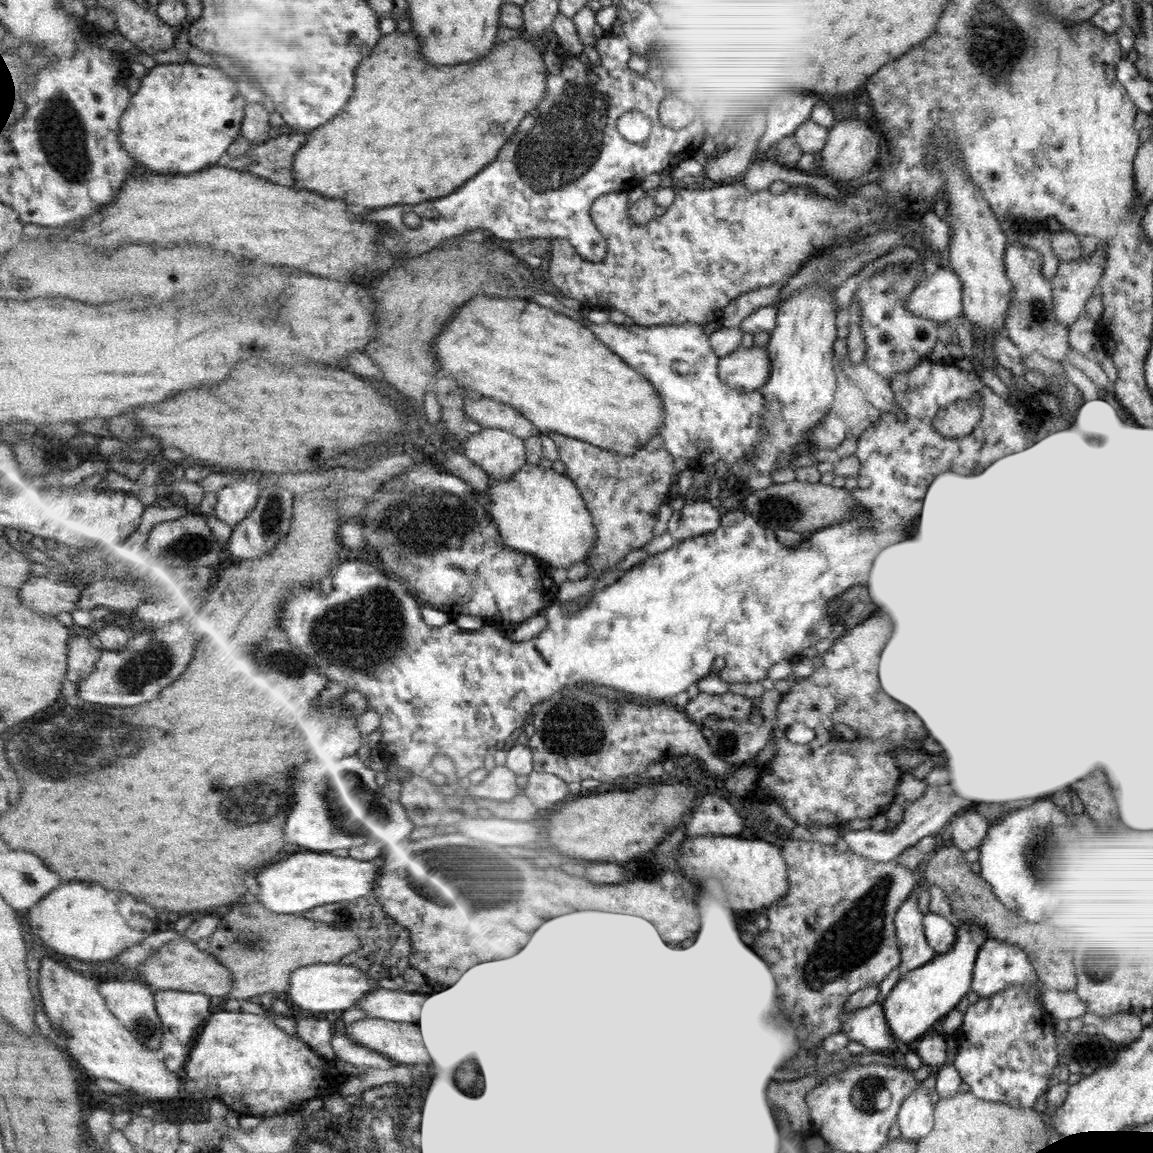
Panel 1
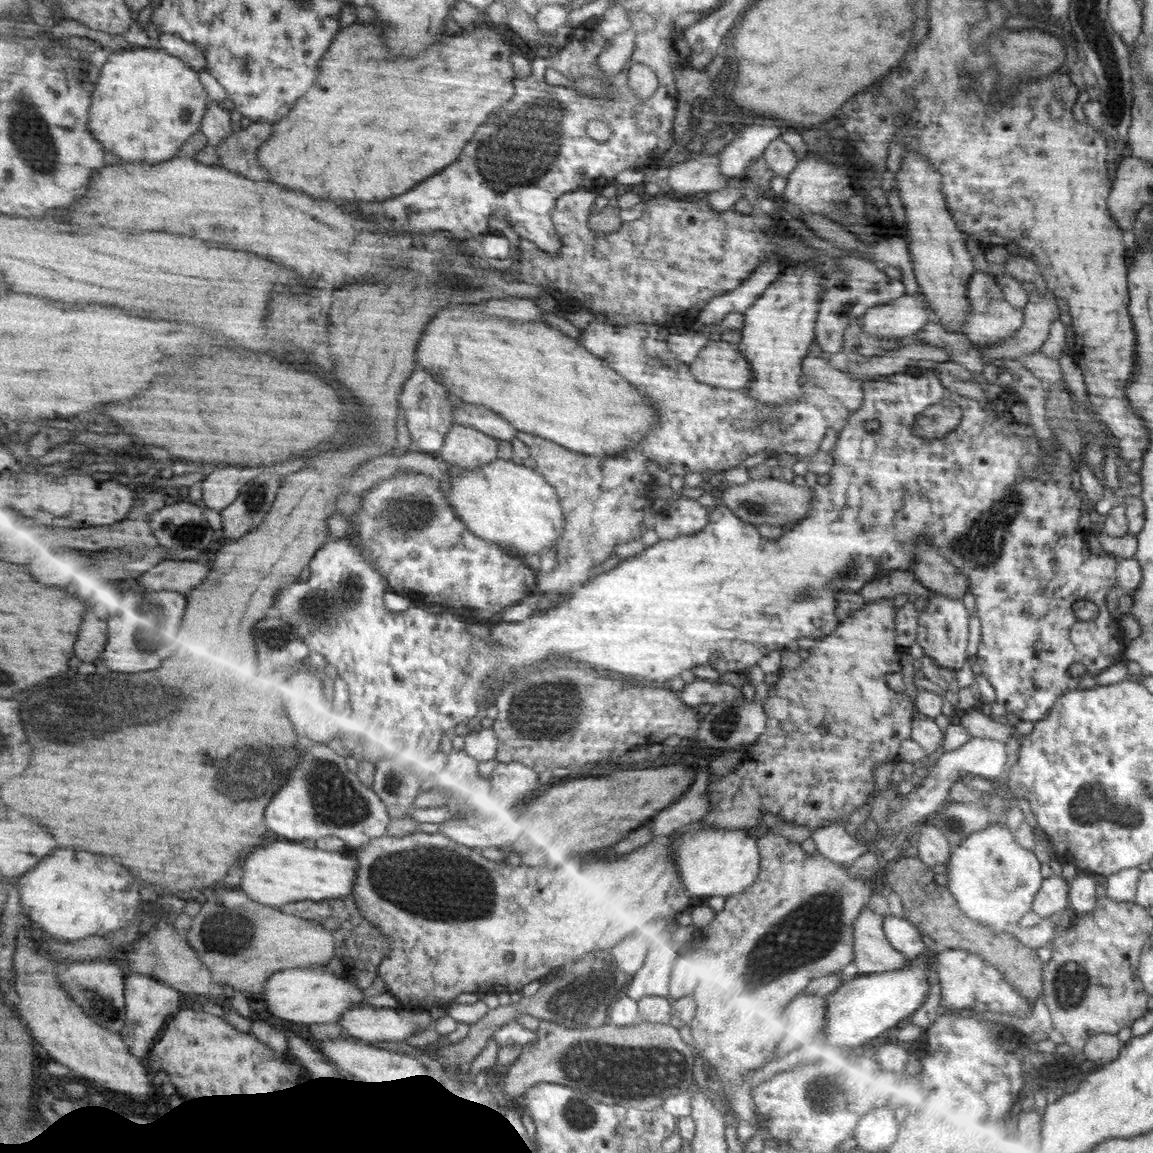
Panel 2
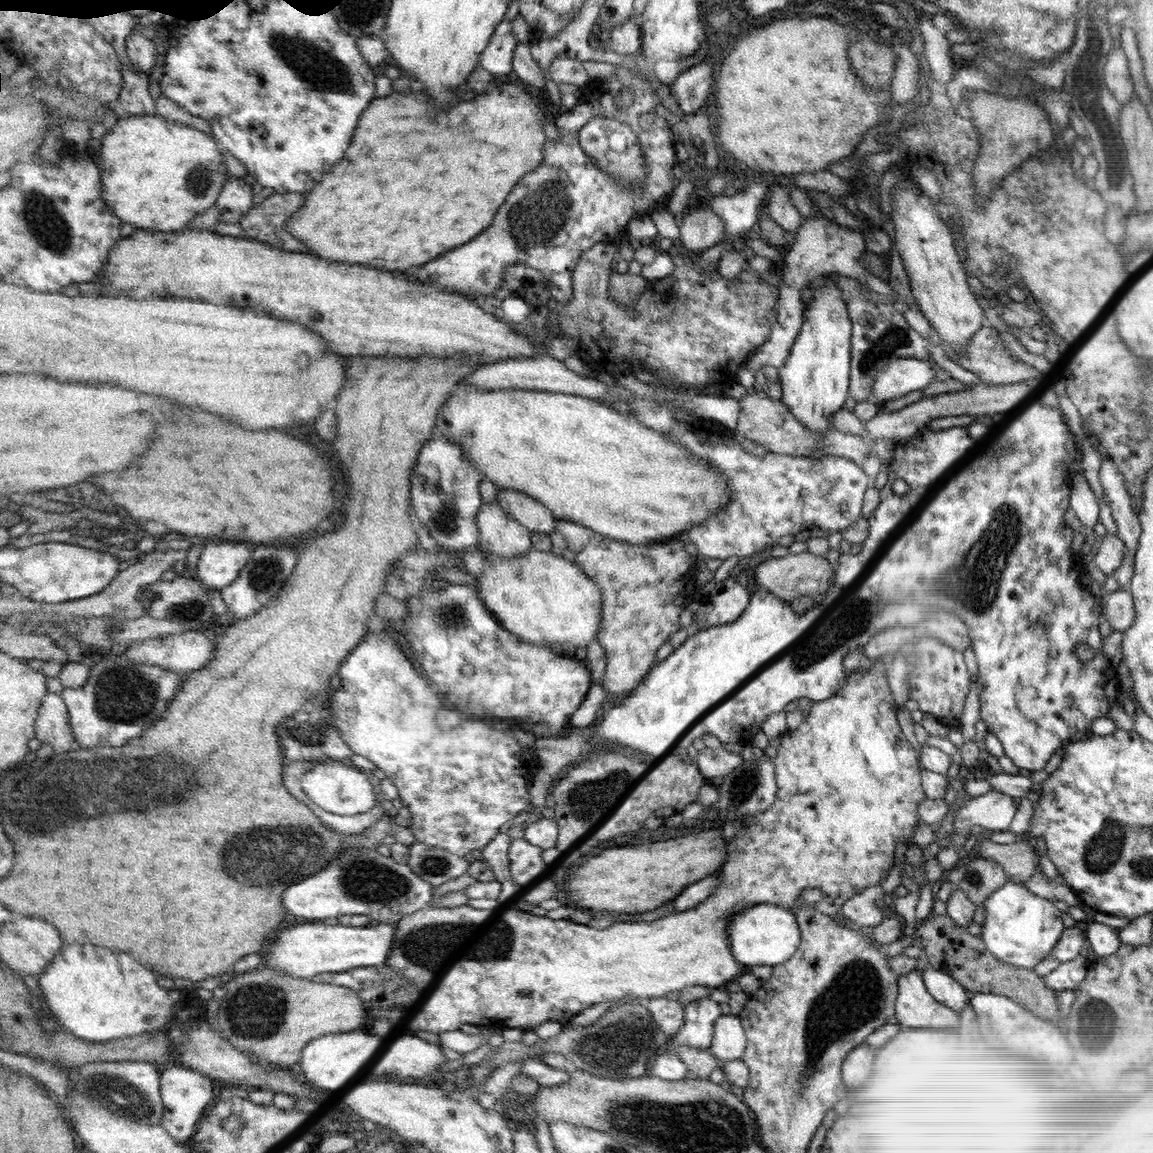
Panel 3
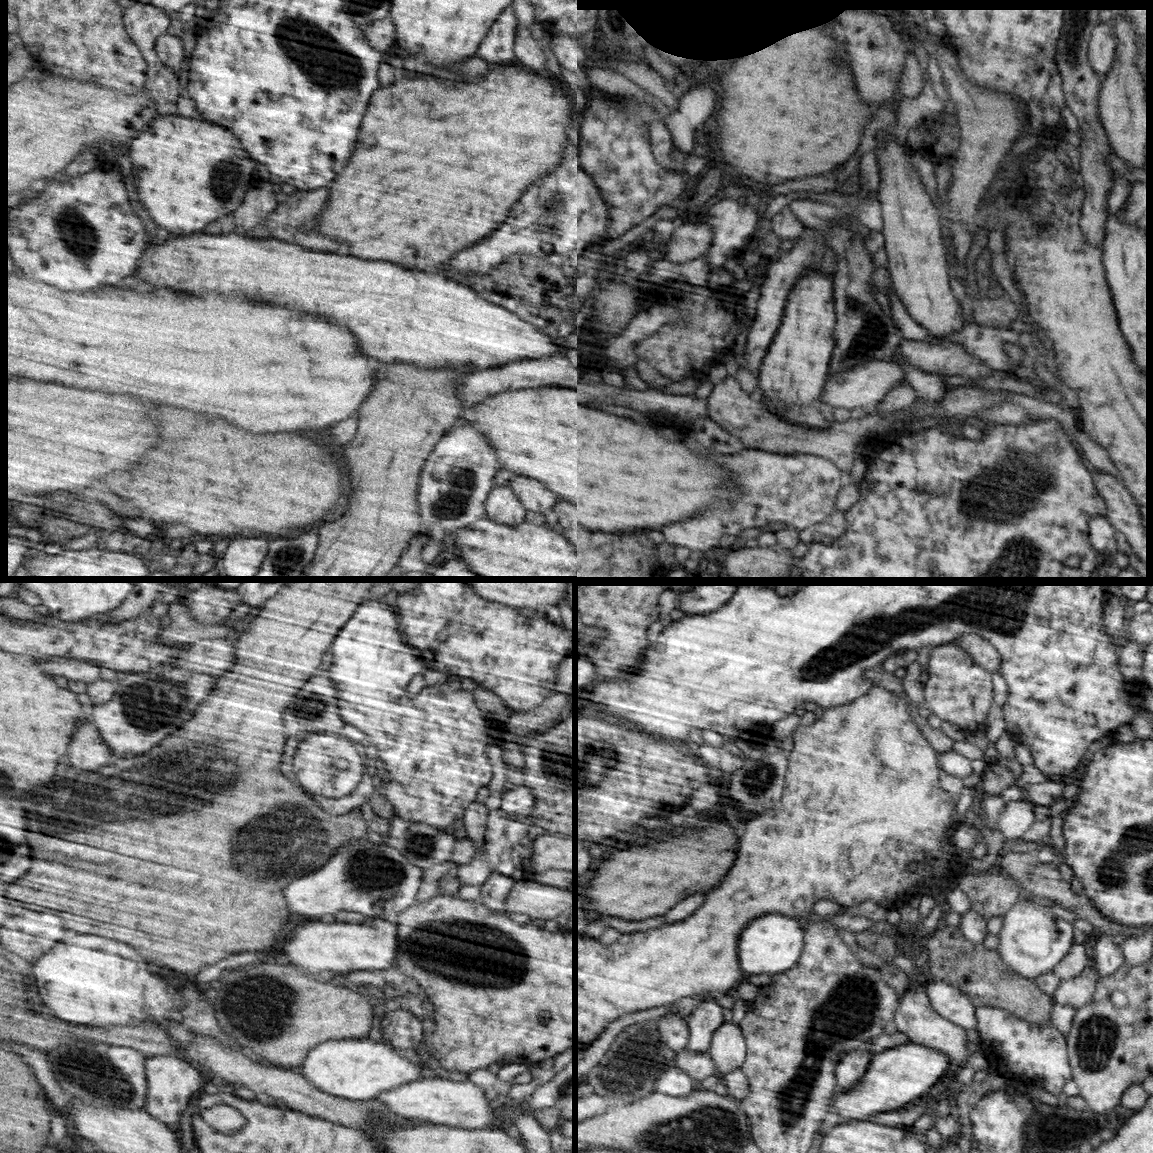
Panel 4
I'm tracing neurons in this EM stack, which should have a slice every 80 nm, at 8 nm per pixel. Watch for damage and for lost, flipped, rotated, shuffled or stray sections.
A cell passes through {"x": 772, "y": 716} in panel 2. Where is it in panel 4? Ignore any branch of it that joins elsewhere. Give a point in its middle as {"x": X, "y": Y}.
{"x": 862, "y": 797}

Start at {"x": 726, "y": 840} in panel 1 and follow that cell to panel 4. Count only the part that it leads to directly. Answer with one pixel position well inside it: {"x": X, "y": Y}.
{"x": 774, "y": 944}

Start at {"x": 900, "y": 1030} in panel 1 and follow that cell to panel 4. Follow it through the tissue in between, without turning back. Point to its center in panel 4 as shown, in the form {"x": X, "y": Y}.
{"x": 893, "y": 1079}

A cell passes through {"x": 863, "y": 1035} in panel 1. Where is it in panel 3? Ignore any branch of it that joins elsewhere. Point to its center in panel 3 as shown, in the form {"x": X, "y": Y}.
{"x": 858, "y": 1069}

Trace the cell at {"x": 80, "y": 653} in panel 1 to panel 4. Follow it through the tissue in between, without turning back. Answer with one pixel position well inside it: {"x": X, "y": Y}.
{"x": 89, "y": 752}

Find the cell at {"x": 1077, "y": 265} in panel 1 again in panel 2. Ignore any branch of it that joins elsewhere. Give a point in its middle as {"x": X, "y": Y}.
{"x": 1039, "y": 312}

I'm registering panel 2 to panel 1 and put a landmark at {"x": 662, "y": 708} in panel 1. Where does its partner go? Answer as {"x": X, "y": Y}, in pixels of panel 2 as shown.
{"x": 654, "y": 695}

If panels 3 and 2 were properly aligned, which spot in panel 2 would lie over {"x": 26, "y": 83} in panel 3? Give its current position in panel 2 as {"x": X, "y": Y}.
{"x": 29, "y": 11}

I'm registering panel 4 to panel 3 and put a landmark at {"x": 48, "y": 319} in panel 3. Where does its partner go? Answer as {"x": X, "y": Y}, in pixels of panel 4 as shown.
{"x": 67, "y": 321}

